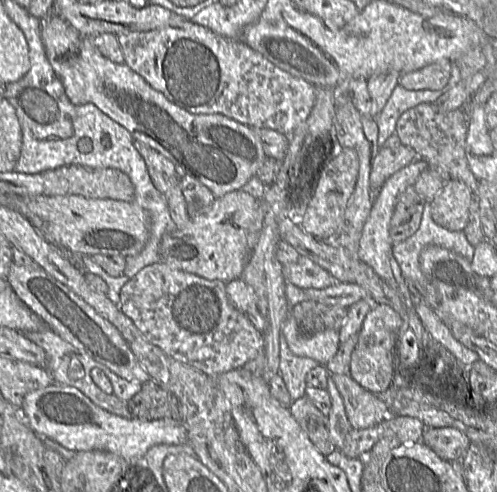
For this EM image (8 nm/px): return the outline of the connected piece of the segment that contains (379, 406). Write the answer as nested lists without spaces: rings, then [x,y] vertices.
[[[330,375],[342,397],[353,429],[367,429],[388,418],[389,410],[377,395],[365,390],[349,375]]]

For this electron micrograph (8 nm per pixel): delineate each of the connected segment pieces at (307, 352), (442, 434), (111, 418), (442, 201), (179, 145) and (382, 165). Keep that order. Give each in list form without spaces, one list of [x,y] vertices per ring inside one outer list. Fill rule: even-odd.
[[[290,309],[283,323],[282,333],[294,355],[311,358],[324,366],[335,356],[340,346],[339,330],[326,329],[315,334],[304,334],[295,317],[290,314]]]
[[[454,427],[426,428],[422,442],[446,461],[460,461],[470,445],[469,438]]]
[[[55,382],[27,393],[23,398],[21,412],[30,428],[42,438],[49,438],[74,452],[111,452],[131,464],[141,462],[146,452],[154,445],[188,443],[183,422],[171,419],[145,421],[122,418],[99,408],[78,389]]]
[[[448,179],[430,201],[430,213],[436,224],[449,231],[463,231],[475,190],[457,179]]]
[[[54,14],[43,19],[41,21],[41,37],[43,46],[45,49],[46,56],[56,74],[63,84],[65,93],[69,100],[74,105],[83,105],[87,103],[92,103],[96,105],[103,113],[109,116],[112,120],[126,128],[132,135],[135,141],[139,141],[152,149],[158,151],[160,154],[168,158],[173,162],[179,173],[179,179],[183,175],[192,175],[197,178],[202,184],[207,186],[216,198],[222,197],[228,192],[234,190],[240,190],[249,181],[250,178],[257,174],[260,166],[266,158],[265,152],[263,150],[261,141],[255,134],[251,127],[248,127],[236,120],[226,117],[222,114],[192,114],[186,110],[171,103],[161,92],[153,89],[147,81],[138,73],[130,69],[125,63],[115,63],[108,58],[104,57],[99,49],[93,43],[92,36],[82,36],[75,28],[73,28],[65,19],[60,15]]]
[[[402,144],[397,147],[381,147],[371,166],[371,189],[378,191],[390,176],[417,158],[415,150]]]

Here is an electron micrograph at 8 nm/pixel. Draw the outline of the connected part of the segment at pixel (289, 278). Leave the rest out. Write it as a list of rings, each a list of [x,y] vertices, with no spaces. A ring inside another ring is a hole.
[[[300,255],[295,263],[282,267],[282,274],[287,283],[301,289],[323,289],[335,282],[326,270]]]

